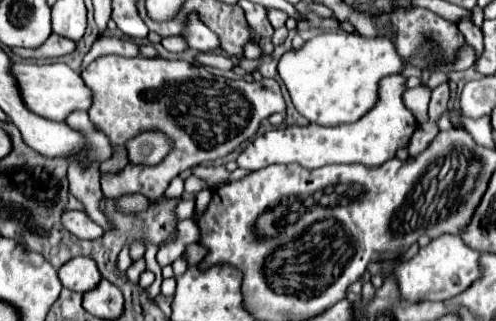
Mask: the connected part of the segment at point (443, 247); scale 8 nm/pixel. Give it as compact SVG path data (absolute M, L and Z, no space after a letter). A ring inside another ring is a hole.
M441 235L431 239L429 245L421 247L415 257L403 261L393 269L393 277L397 281L399 297L407 303L421 301L445 301L461 291L465 291L479 277L479 251L469 249L459 235Z

